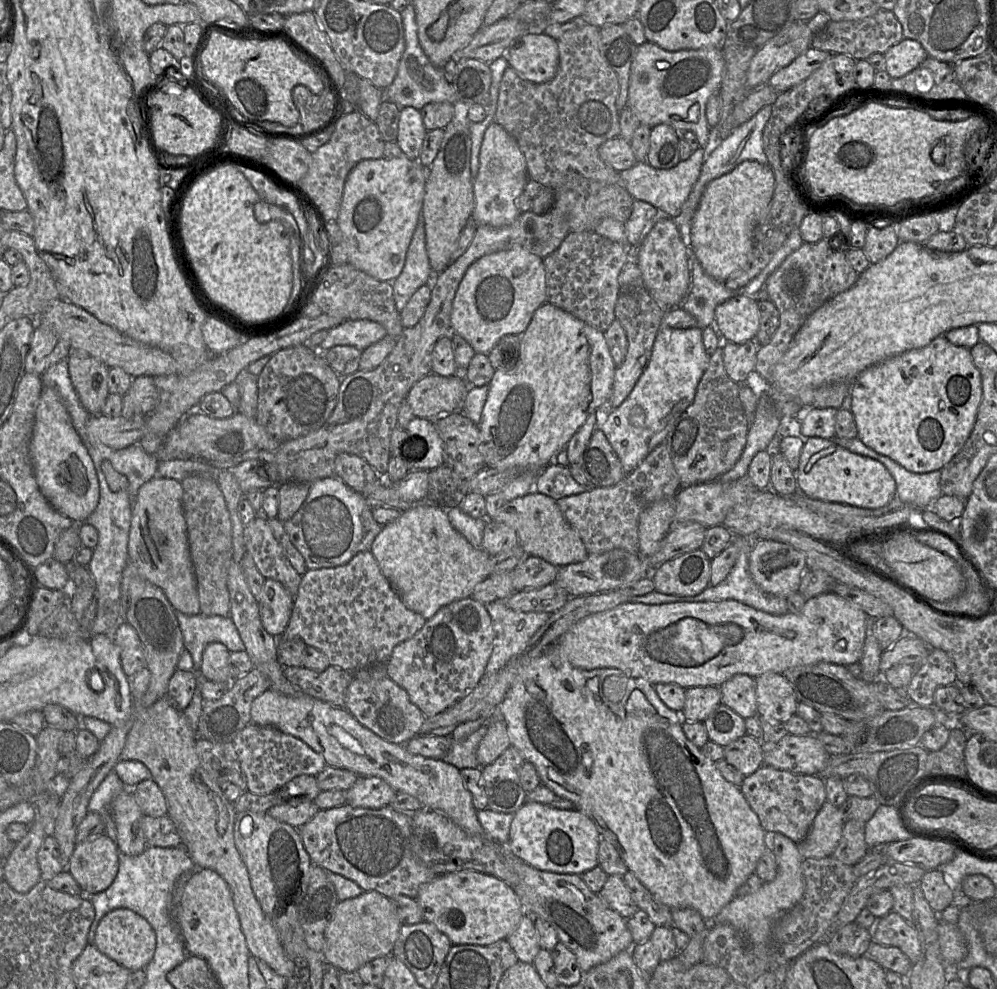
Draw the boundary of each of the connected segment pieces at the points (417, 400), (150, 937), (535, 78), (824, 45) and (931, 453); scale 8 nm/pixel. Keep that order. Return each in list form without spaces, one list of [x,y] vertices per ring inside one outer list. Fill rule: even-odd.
[[[460,372],[447,377],[430,373],[413,385],[405,401],[415,417],[435,420],[461,411],[469,388],[469,383]]]
[[[117,908],[101,919],[93,945],[132,972],[144,969],[152,960],[156,949],[156,933],[149,922],[139,914],[127,908]]]
[[[527,33],[518,37],[503,56],[506,56],[509,67],[534,83],[552,80],[559,66],[557,40],[544,33]]]
[[[882,10],[861,20],[830,21],[813,37],[811,46],[835,54],[846,54],[855,60],[865,60],[874,53],[884,54],[891,46],[899,43],[903,36],[901,23],[893,11]]]
[[[941,335],[924,347],[865,368],[851,382],[849,395],[849,410],[855,421],[857,437],[862,443],[910,472],[927,473],[941,470],[968,438],[981,401],[981,378],[969,348],[954,345]]]

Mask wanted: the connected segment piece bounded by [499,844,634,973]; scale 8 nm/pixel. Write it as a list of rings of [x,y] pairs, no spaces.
[[[507,844],[499,847],[506,863],[519,877],[518,885],[511,888],[518,895],[524,912],[542,918],[555,929],[559,941],[575,955],[583,973],[623,950],[631,950],[634,942],[627,920],[611,909],[598,893],[592,892],[581,875],[538,870],[515,856]]]

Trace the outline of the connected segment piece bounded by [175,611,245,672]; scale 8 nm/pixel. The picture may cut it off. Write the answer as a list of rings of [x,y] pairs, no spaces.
[[[175,611],[175,614],[183,634],[184,649],[192,656],[195,672],[198,672],[206,645],[211,642],[224,644],[230,653],[245,650],[245,645],[229,615],[187,615],[179,611]]]

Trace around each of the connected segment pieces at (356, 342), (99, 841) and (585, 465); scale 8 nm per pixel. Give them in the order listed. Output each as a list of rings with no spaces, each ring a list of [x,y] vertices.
[[[368,319],[345,320],[327,331],[319,352],[323,353],[338,345],[353,346],[363,351],[386,336],[385,328],[377,322]]]
[[[102,834],[76,844],[67,871],[78,882],[84,895],[90,896],[105,891],[116,878],[118,868],[118,846]]]
[[[600,428],[593,431],[578,465],[591,487],[611,487],[627,476],[619,457]]]

